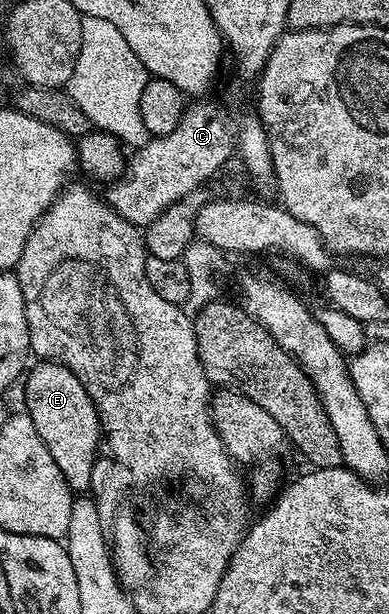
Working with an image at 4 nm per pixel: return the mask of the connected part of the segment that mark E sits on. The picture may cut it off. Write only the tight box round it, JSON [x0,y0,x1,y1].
[24,361,103,491]

